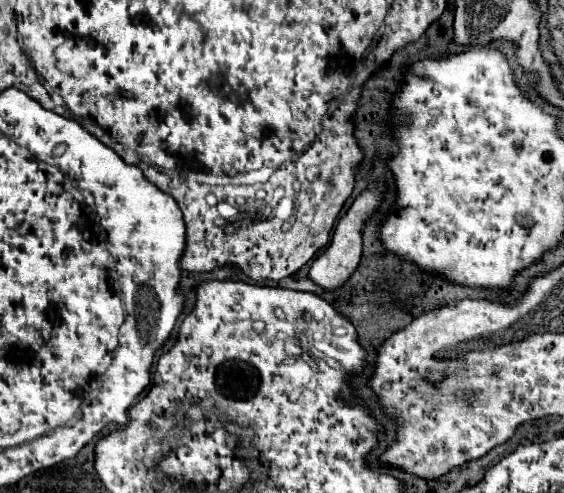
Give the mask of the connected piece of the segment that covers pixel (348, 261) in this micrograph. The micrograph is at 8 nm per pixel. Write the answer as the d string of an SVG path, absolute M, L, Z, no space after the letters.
M368 186L368 188L362 192L362 196L356 198L356 202L352 204L352 208L350 208L350 210L346 212L346 216L338 222L336 232L334 232L334 236L332 236L332 242L330 242L328 250L326 250L324 254L320 254L320 256L316 258L316 262L312 264L312 268L310 268L310 278L312 278L316 284L320 284L322 288L332 290L332 288L340 286L340 284L346 282L348 276L356 270L356 266L358 266L358 262L360 262L360 256L362 256L362 236L360 236L362 224L364 224L364 220L370 216L370 212L378 206L378 202L380 202L380 192L382 192L380 186Z

